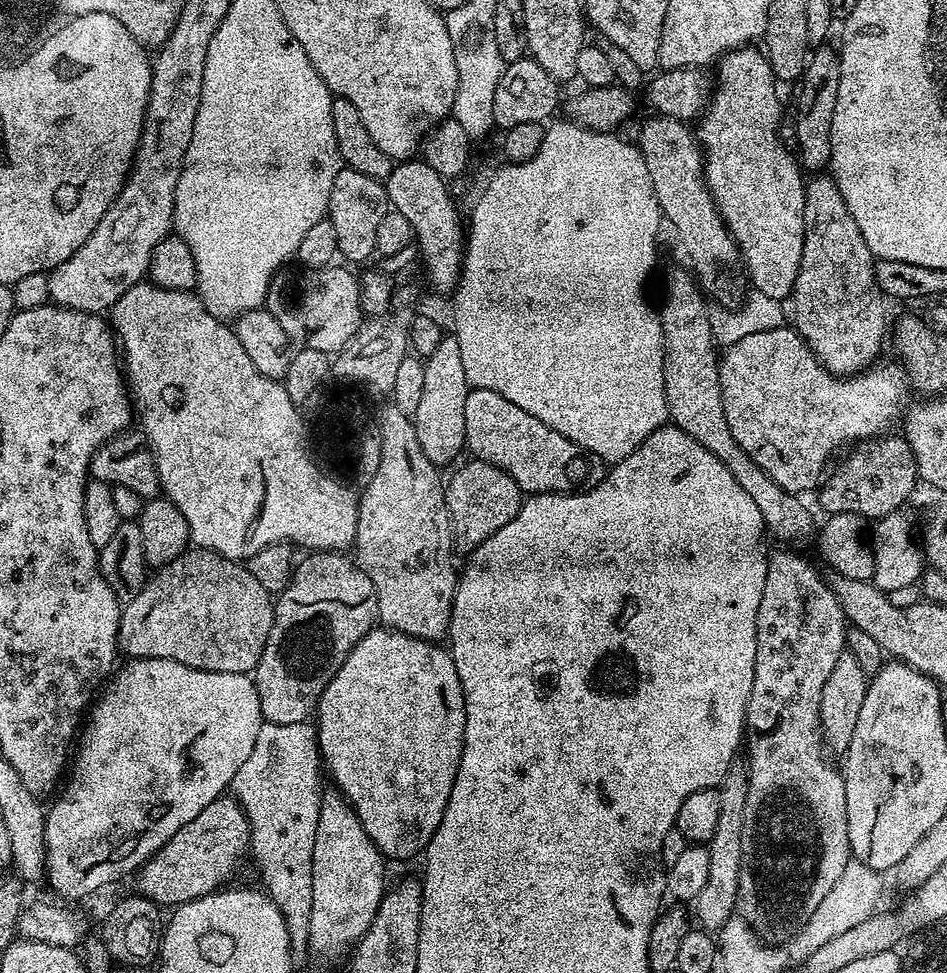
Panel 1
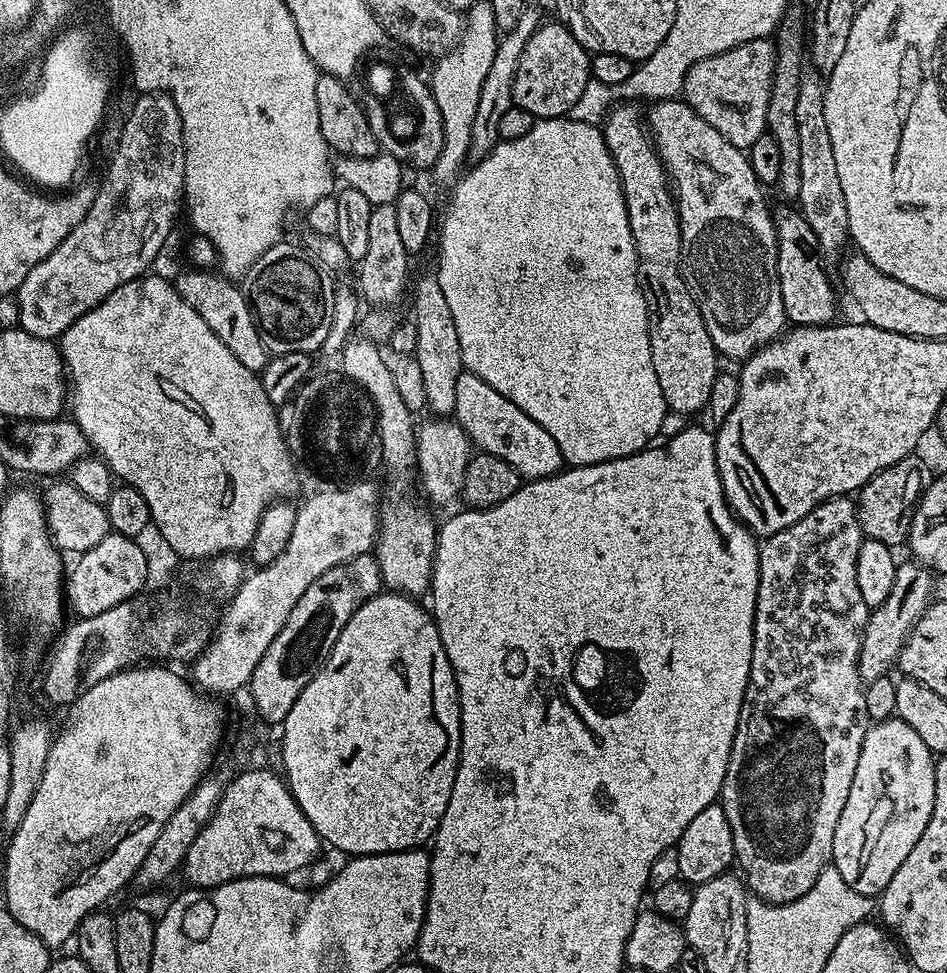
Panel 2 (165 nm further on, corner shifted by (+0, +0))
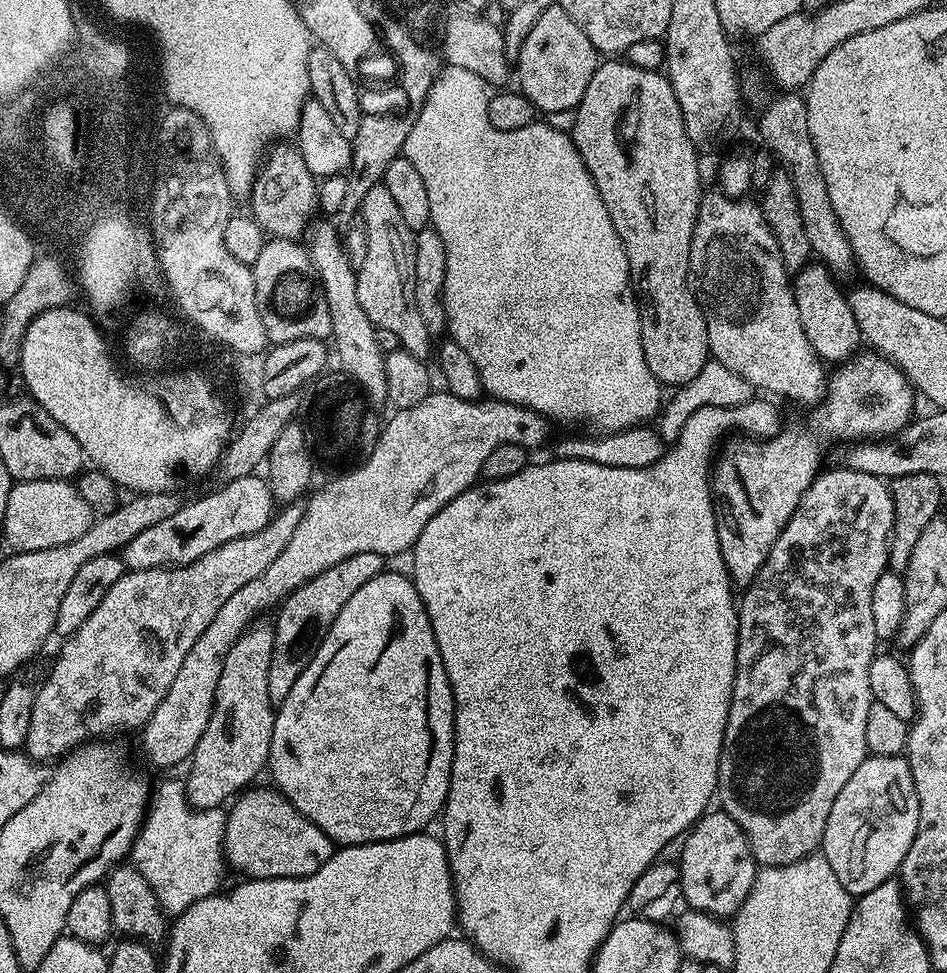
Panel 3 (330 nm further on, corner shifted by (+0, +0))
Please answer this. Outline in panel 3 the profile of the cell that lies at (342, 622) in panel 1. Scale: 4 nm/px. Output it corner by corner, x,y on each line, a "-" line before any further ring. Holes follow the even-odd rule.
369,552
354,554
350,558
342,558
342,562
330,566
330,570
322,570
322,574
298,586
298,590
291,592
282,601
275,613
274,654
270,658
268,671
268,689
273,705
281,704
286,694
294,690
294,682
302,678
302,670
310,666
314,654
318,654
318,646
322,646
330,626
334,626
334,618
342,614
342,606
346,606
346,602
350,602
350,598
354,598
354,594
358,594
358,590
362,590
370,578
379,576
385,568
385,557

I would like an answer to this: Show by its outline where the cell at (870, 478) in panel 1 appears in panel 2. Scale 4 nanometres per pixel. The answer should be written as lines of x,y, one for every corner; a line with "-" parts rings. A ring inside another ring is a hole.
920,454
902,458
894,462
894,466
886,466
886,470
870,477
858,493
856,506
860,528
864,531
865,537
889,546
903,545
906,540
906,517
924,495
925,487
924,460

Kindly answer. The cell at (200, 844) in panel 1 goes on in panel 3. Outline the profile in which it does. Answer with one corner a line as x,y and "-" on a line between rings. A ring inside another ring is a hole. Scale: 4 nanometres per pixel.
272,786
255,788
245,791
227,809
223,859
231,867
233,864
241,872
241,877
253,880
298,878
314,874
332,857
332,839
314,826
314,822
307,820
283,792

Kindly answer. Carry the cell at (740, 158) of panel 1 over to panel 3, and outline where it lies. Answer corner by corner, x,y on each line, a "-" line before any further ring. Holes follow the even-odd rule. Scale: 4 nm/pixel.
809,262
795,275
792,286
792,293
798,306
798,318
802,318
802,330
806,330
810,346
824,362
846,360
862,342
854,310
850,310
845,289
840,289
835,279
837,280
837,277
825,268
823,263

